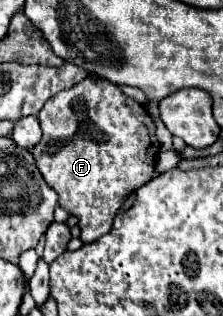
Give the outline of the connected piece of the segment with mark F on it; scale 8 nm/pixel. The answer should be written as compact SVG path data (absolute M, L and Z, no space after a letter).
M86 76L74 88L62 90L52 96L38 114L42 126L42 140L34 146L32 154L42 178L56 190L58 206L68 210L78 218L82 230L80 240L94 242L112 228L112 220L130 192L140 188L152 178L154 160L158 156L160 144L154 136L154 124L146 110L132 98L128 98L120 86L104 80Z

